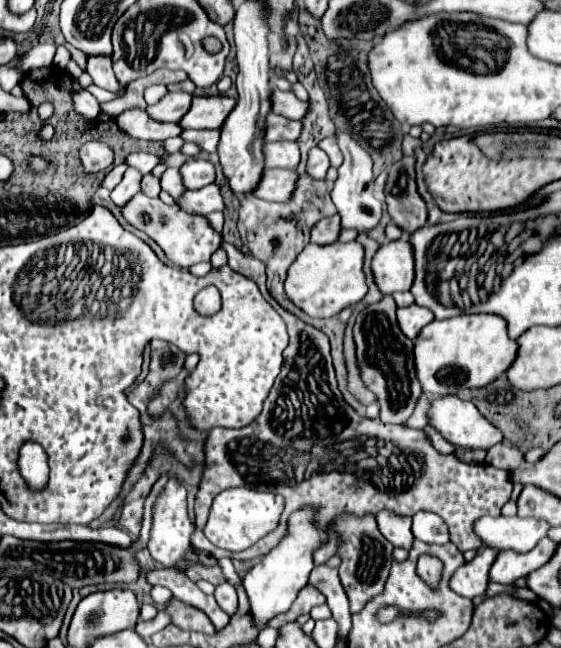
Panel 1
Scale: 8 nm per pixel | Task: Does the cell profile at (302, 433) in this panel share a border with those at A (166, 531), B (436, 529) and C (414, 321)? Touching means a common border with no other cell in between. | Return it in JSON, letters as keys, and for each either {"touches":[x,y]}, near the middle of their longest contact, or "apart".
{"A":{"touches":[192,533]},"B":{"touches":[439,517]},"C":"apart"}

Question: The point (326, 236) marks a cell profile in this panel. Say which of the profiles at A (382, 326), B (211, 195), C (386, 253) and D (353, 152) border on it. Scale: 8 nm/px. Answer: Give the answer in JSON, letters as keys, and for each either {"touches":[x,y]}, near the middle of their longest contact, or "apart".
{"A":"apart","B":"apart","C":"apart","D":{"touches":[340,220]}}

